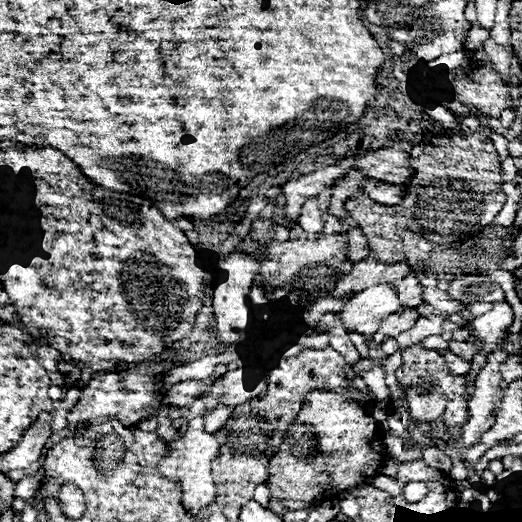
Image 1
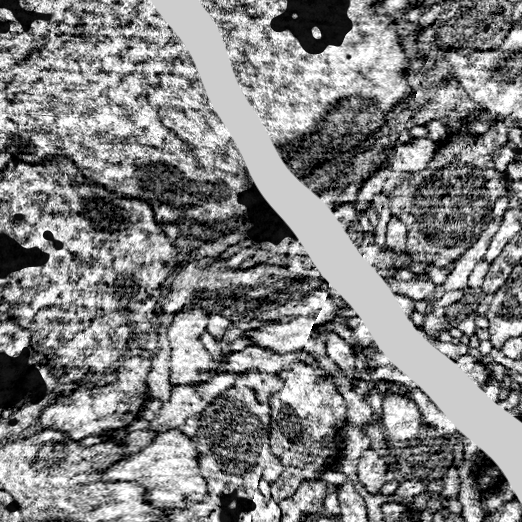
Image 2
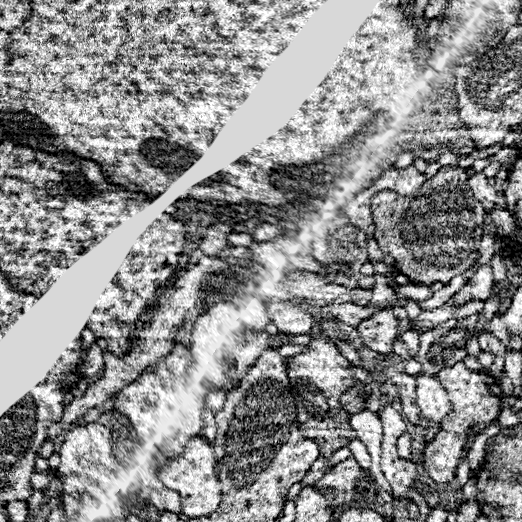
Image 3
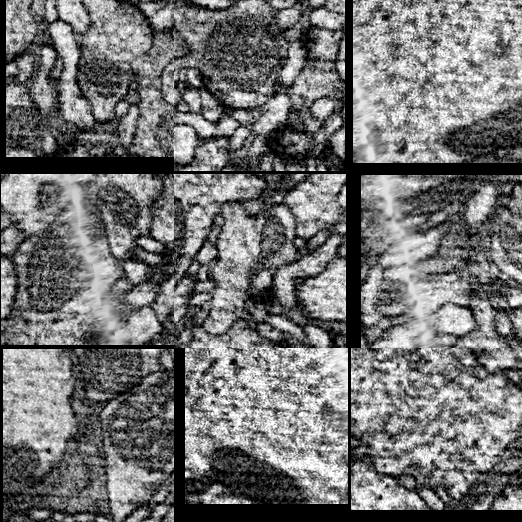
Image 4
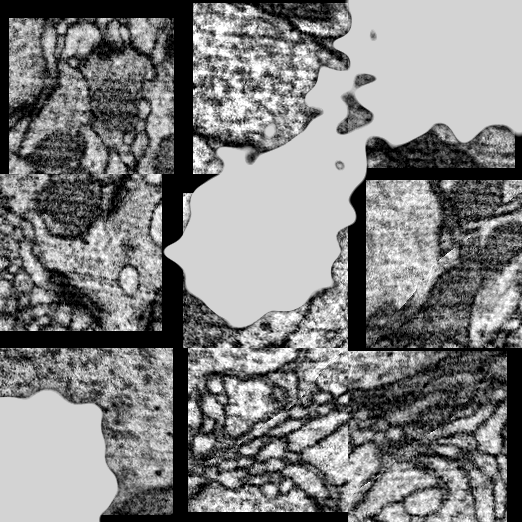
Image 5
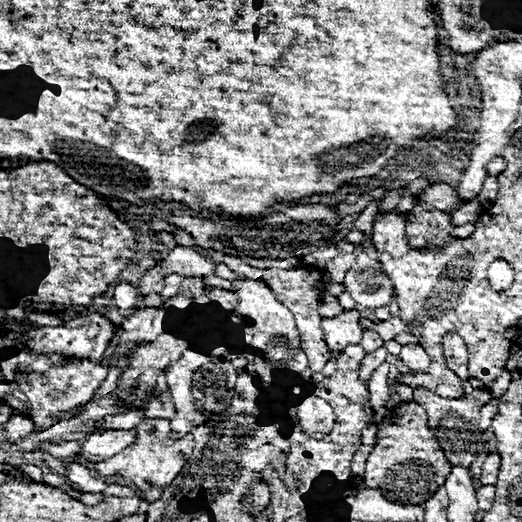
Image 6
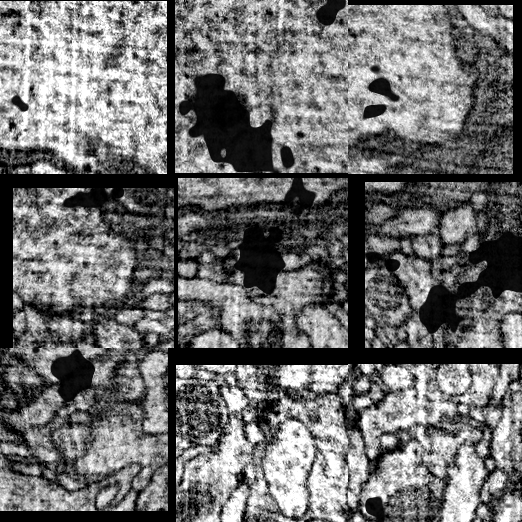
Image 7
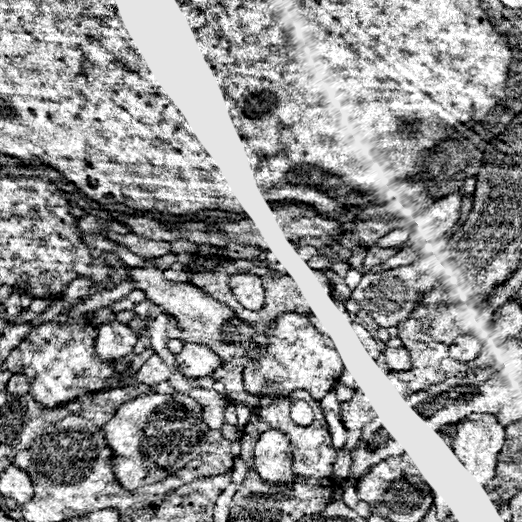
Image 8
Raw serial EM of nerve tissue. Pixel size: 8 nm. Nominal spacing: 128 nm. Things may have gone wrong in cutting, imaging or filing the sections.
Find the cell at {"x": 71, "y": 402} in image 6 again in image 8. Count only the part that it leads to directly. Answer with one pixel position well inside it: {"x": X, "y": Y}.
{"x": 60, "y": 358}

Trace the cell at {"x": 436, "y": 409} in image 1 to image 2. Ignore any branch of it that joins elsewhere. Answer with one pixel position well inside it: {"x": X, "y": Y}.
{"x": 401, "y": 417}

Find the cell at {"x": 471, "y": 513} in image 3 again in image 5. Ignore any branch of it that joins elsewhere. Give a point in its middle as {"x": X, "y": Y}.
{"x": 138, "y": 147}

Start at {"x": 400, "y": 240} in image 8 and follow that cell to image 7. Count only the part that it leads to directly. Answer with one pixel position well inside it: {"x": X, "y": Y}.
{"x": 380, "y": 244}

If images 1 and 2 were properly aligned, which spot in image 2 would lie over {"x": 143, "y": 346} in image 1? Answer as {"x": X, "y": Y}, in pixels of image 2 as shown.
{"x": 112, "y": 354}

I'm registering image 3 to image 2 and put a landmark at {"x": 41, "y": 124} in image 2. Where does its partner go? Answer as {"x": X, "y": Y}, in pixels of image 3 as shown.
{"x": 35, "y": 103}

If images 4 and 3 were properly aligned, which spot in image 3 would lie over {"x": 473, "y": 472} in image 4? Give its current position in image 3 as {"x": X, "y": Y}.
{"x": 126, "y": 312}

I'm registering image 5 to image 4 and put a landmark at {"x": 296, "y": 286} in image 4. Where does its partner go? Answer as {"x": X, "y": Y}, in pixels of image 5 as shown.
{"x": 318, "y": 442}

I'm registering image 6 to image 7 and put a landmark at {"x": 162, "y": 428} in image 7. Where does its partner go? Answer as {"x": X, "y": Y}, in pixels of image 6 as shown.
{"x": 176, "y": 444}

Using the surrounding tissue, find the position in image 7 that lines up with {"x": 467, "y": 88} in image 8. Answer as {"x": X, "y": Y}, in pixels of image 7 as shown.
{"x": 448, "y": 107}

